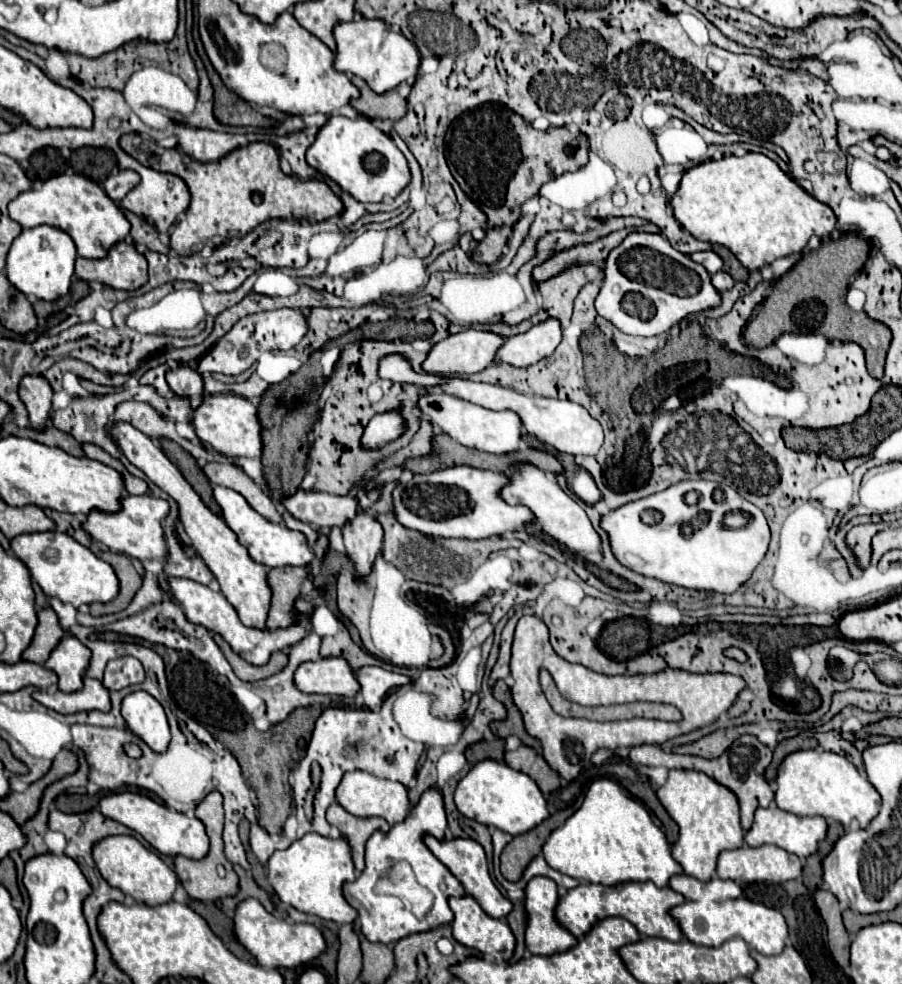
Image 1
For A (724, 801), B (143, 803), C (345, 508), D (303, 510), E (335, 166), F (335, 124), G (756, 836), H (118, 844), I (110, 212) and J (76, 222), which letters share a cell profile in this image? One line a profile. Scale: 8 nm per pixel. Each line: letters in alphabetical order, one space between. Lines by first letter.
A
B
C D
E F
G
H
I J

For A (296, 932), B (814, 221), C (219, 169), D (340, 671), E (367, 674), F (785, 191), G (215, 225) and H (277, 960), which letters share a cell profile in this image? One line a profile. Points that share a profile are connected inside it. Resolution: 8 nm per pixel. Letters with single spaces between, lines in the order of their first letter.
A H
B F
C G
D
E

